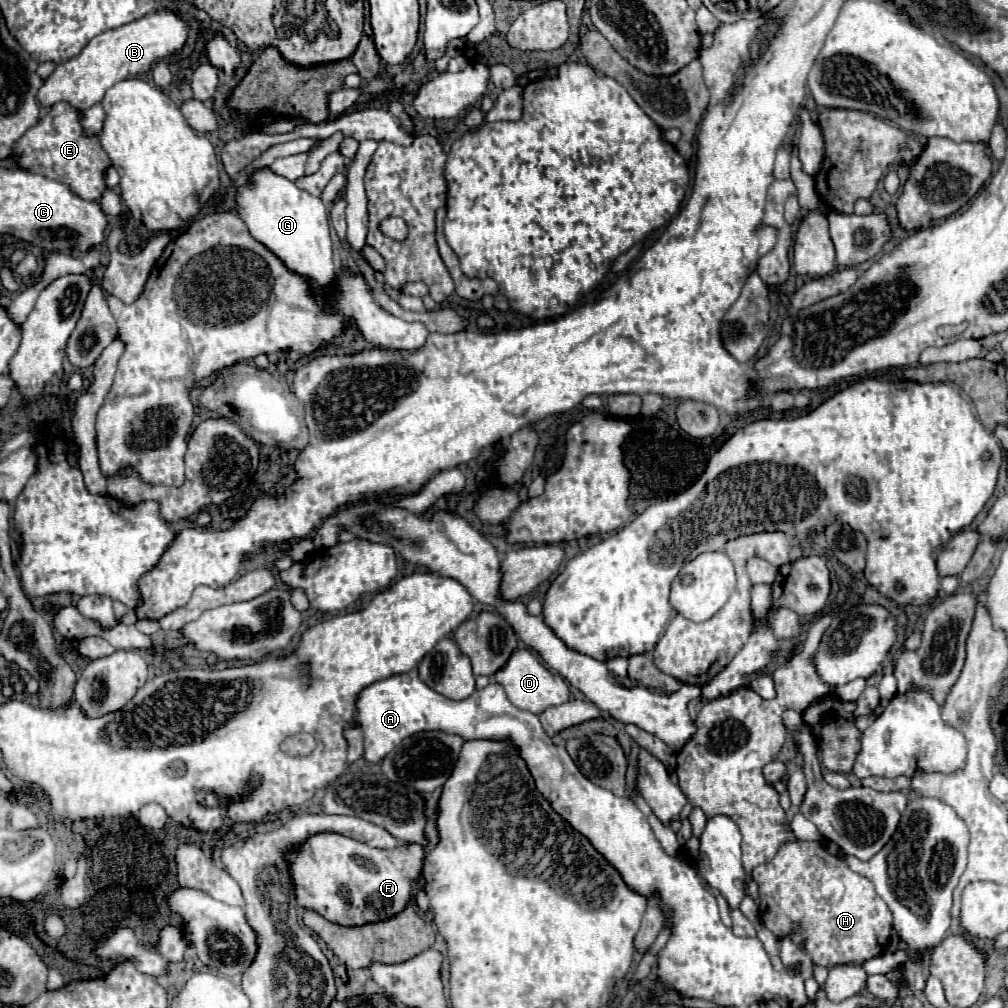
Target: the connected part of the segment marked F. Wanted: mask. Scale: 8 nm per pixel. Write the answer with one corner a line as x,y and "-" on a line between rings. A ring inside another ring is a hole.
320,833
290,853
288,861
300,909
312,909
336,925
354,927
402,913
412,897
410,877
422,871
424,849
410,845
386,851
338,833

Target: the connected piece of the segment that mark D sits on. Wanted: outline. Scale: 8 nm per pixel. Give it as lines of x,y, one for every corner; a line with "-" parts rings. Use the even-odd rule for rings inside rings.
518,649
518,651
514,651
512,657
510,657
510,661
506,663
506,667
500,669
492,679
504,687
508,699
510,699
518,709
530,711
530,713
534,713
534,715
540,715
540,713
546,711
548,707
562,705
562,703
566,703
566,701
572,699
568,683
566,683
558,673
550,673
528,649

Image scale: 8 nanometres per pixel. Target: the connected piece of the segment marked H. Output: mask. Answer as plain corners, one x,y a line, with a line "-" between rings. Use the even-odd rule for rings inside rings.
792,841
778,855
752,871
760,887
764,925
780,939
790,935
802,943
816,965
826,969
856,965
884,953
890,939
892,913
878,897
874,885
854,873
842,859
830,855
818,841
-
800,923
806,931
800,931

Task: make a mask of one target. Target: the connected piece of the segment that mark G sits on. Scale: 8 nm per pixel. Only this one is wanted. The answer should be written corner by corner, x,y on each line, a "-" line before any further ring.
264,167
248,177
248,185
236,187
236,211
248,225
250,235
278,255
288,269
306,275
314,289
334,283
336,267
332,261
330,225
320,197
298,189
286,177

